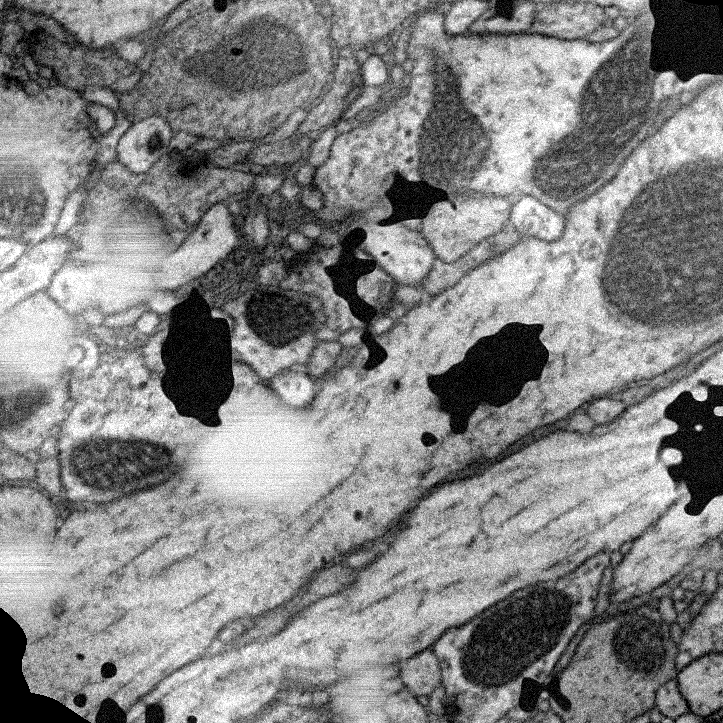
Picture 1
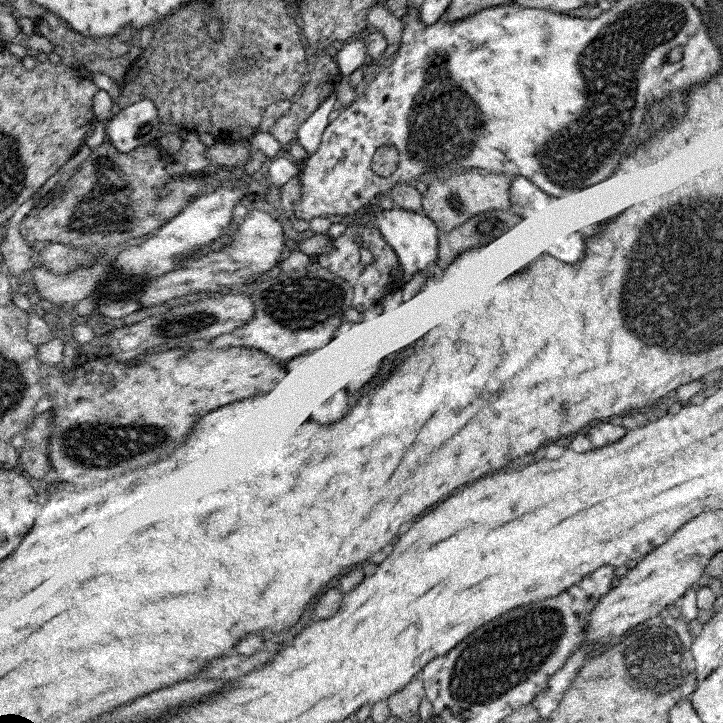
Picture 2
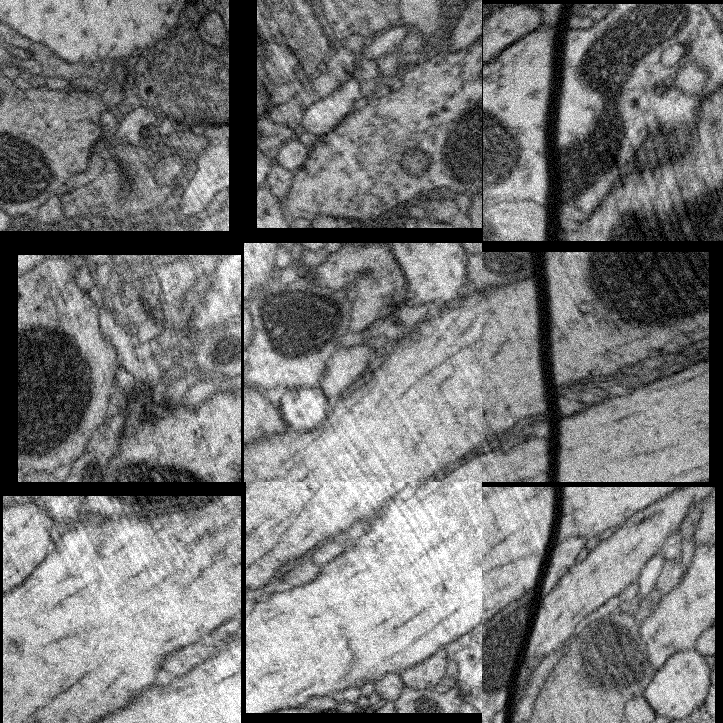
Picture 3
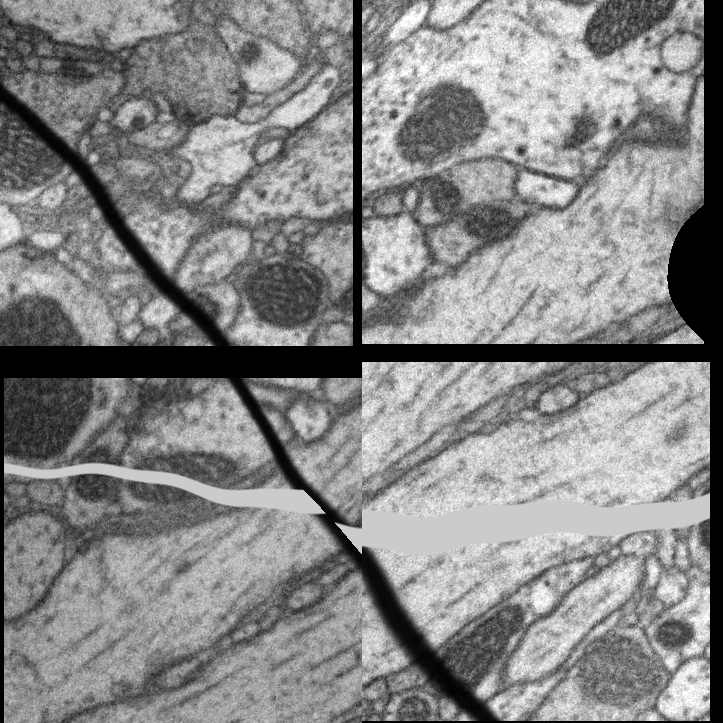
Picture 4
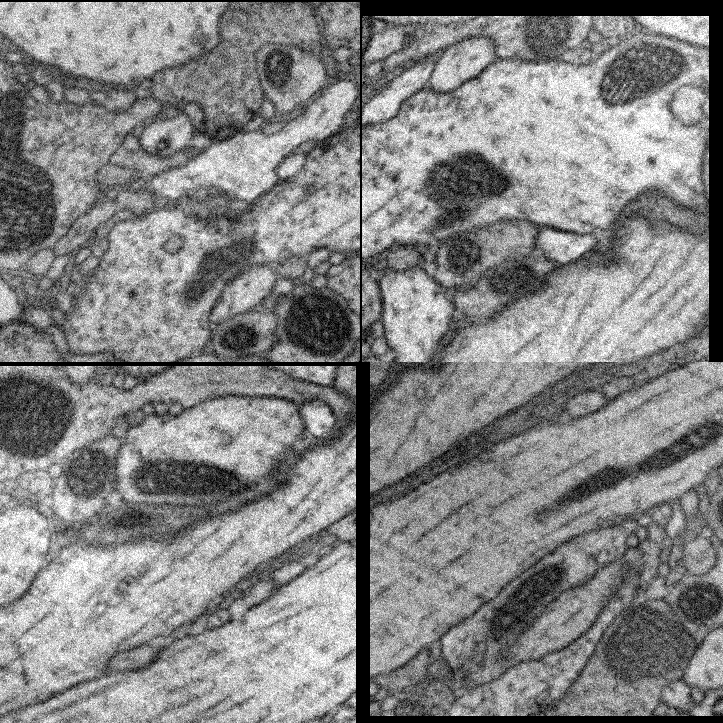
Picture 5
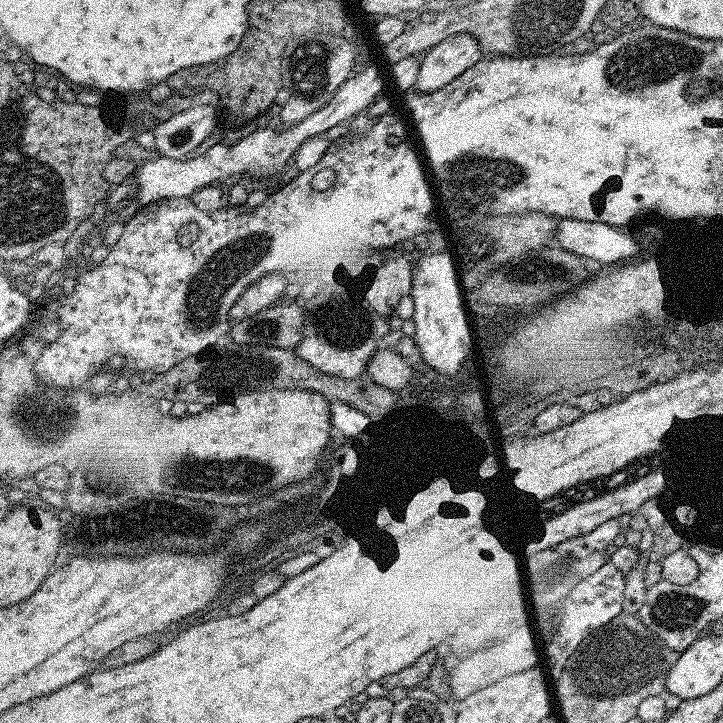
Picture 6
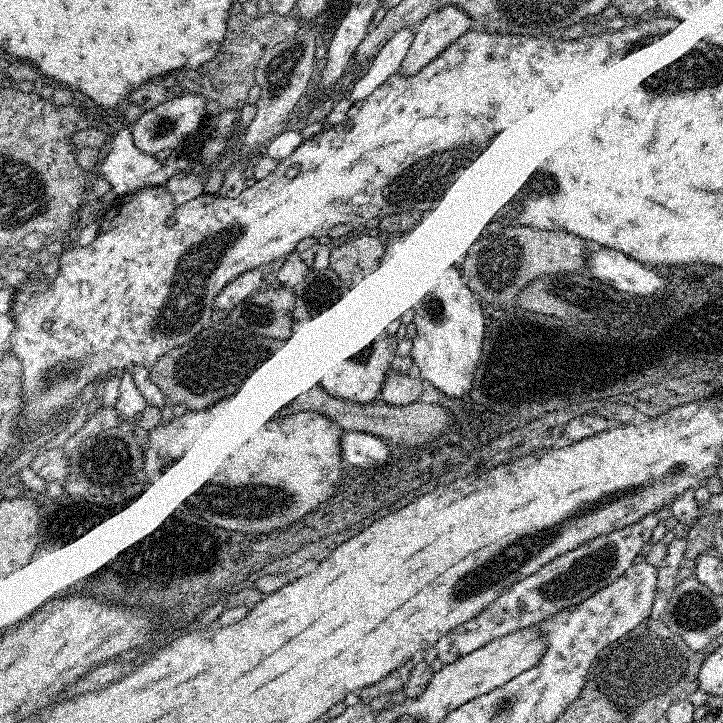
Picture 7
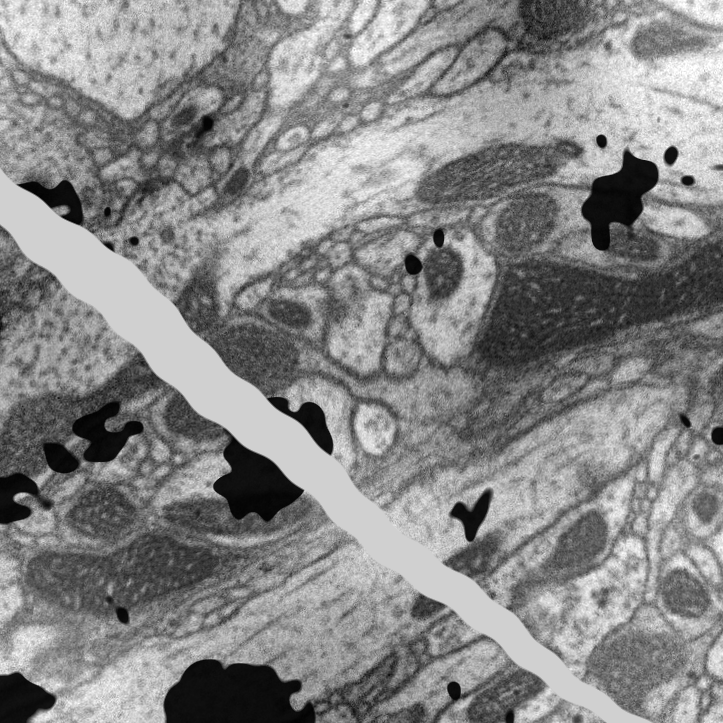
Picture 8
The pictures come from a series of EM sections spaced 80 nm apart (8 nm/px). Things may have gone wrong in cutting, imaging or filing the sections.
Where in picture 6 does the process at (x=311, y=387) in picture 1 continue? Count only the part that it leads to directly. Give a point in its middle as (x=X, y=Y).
(x=353, y=422)

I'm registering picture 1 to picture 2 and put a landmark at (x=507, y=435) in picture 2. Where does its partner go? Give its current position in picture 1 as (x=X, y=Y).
(x=488, y=422)

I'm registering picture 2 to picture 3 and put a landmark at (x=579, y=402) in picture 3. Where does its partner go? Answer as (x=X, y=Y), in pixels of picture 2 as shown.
(x=614, y=427)

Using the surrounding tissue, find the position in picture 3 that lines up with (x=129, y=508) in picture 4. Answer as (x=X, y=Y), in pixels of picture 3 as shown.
(x=114, y=507)

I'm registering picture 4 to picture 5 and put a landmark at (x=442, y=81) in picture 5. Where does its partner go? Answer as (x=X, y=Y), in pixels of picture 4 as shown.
(x=434, y=26)

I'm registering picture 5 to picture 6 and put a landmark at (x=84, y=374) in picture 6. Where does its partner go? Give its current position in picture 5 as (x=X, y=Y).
(x=70, y=381)

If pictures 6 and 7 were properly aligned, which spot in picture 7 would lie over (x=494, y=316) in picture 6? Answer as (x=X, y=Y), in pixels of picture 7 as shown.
(x=514, y=323)

